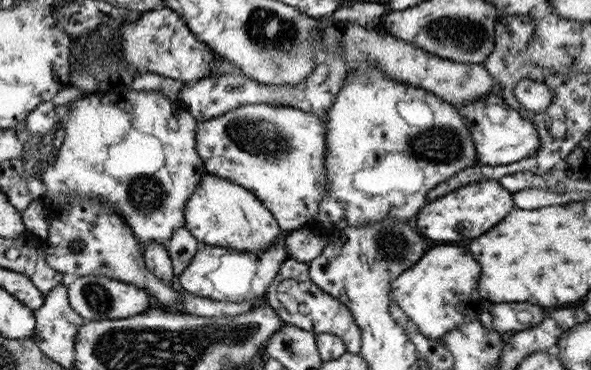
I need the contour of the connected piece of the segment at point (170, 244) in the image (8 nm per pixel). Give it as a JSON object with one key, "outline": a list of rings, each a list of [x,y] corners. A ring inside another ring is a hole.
{"outline":[[[180,227],[172,232],[172,236],[164,242],[163,246],[168,252],[173,275],[178,276],[201,245],[190,235],[186,228]]]}

